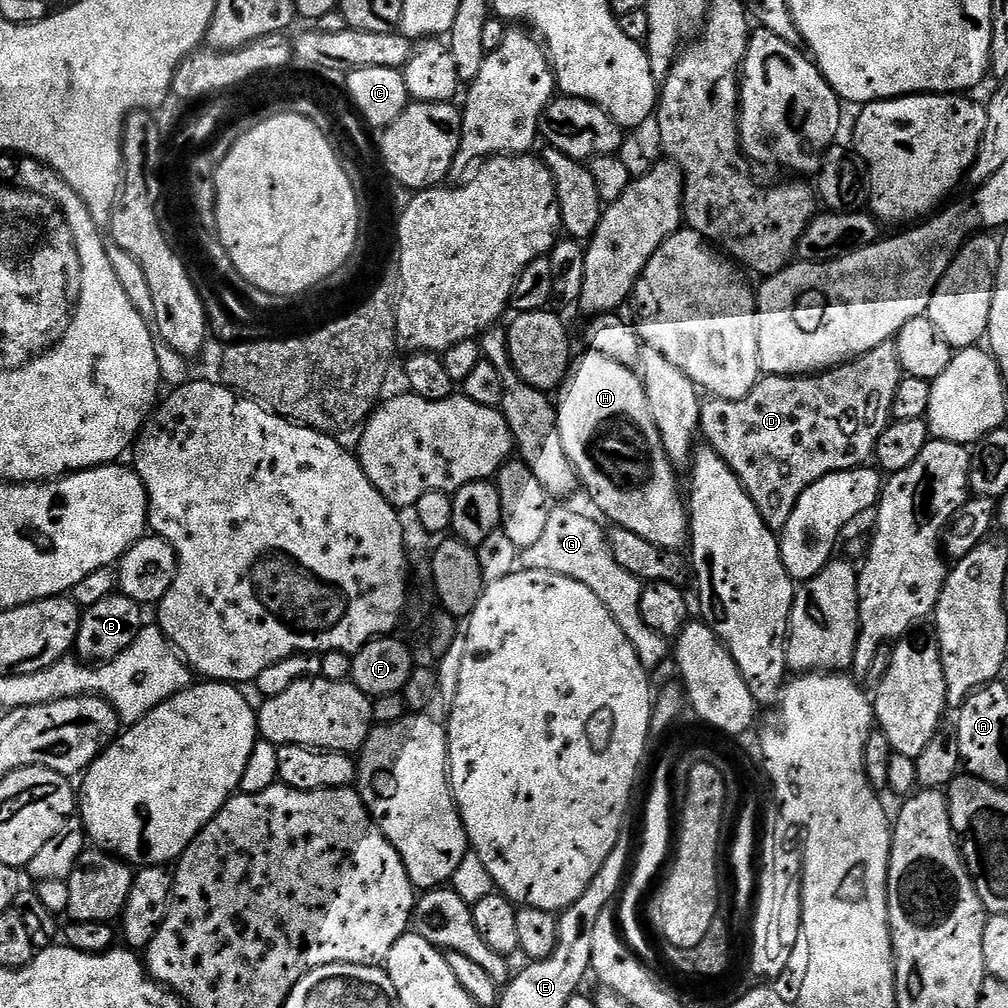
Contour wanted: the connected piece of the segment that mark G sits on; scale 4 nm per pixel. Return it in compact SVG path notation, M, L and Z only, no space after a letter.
M553 507L548 513L546 527L539 541L521 551L520 564L530 570L562 574L566 578L574 578L574 582L582 582L582 586L590 586L590 590L594 590L594 594L602 598L602 606L610 610L614 622L622 626L626 638L630 638L630 646L634 646L642 666L655 670L667 656L669 659L669 637L650 630L650 626L642 622L640 603L644 584L634 574L630 574L630 570L622 570L622 566L618 566L618 558L614 558L608 544L608 532L600 529L601 521L596 520L591 520L572 508Z

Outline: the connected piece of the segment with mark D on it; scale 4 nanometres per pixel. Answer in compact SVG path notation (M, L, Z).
M889 342L862 354L856 360L850 360L838 368L830 368L827 372L819 374L809 374L806 376L769 376L756 381L756 385L750 390L750 394L741 400L722 400L719 398L708 398L700 405L700 431L703 439L716 451L724 460L730 471L736 475L746 494L758 508L758 514L762 516L768 527L773 530L781 530L786 526L787 519L790 518L791 511L795 508L798 498L802 497L802 492L820 478L825 478L828 474L848 471L851 468L858 468L867 465L873 459L876 451L878 438L887 430L892 420L892 407L894 406L894 394L898 394L898 386L902 379L902 369L900 359L896 353L895 343Z

